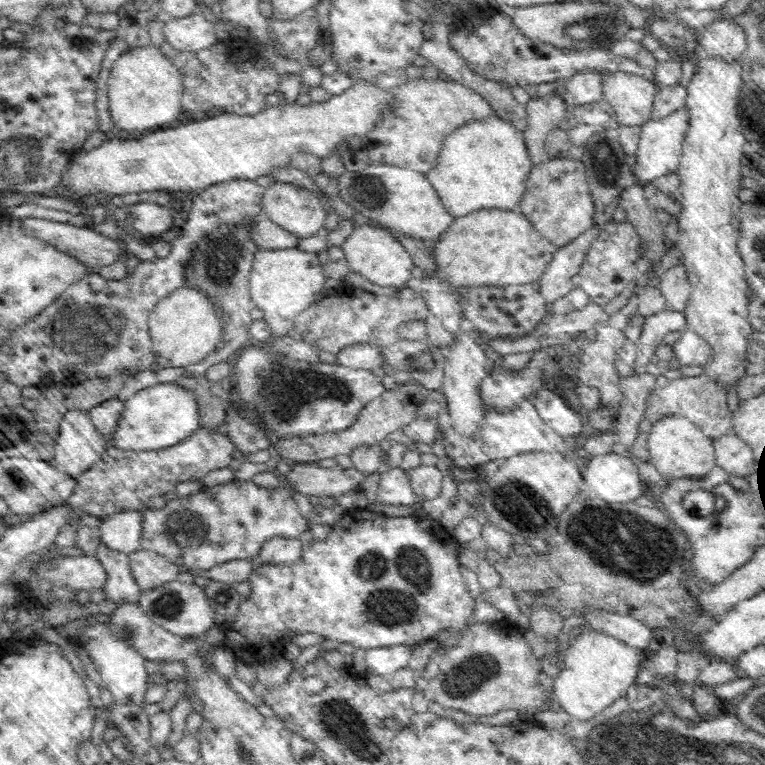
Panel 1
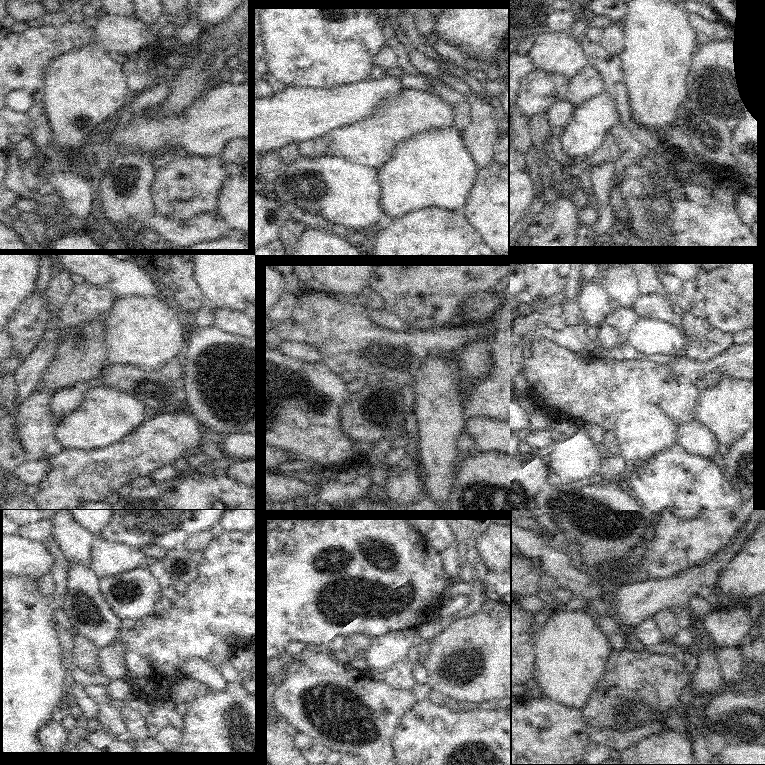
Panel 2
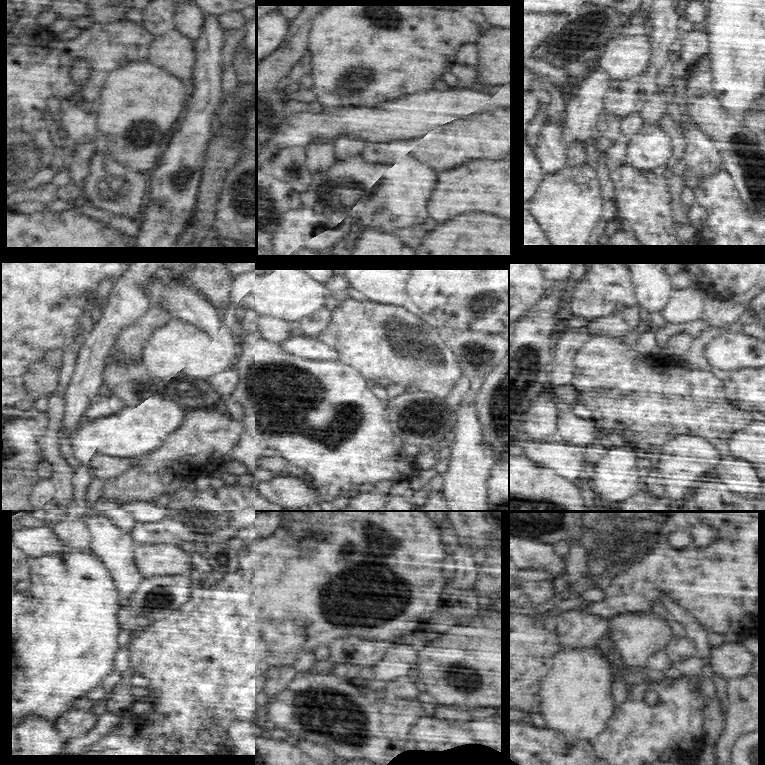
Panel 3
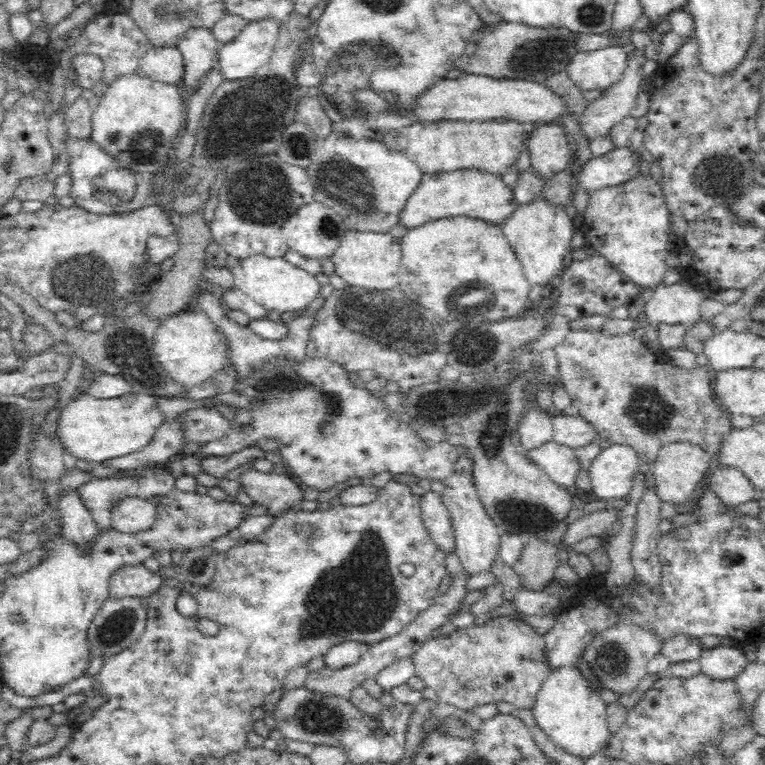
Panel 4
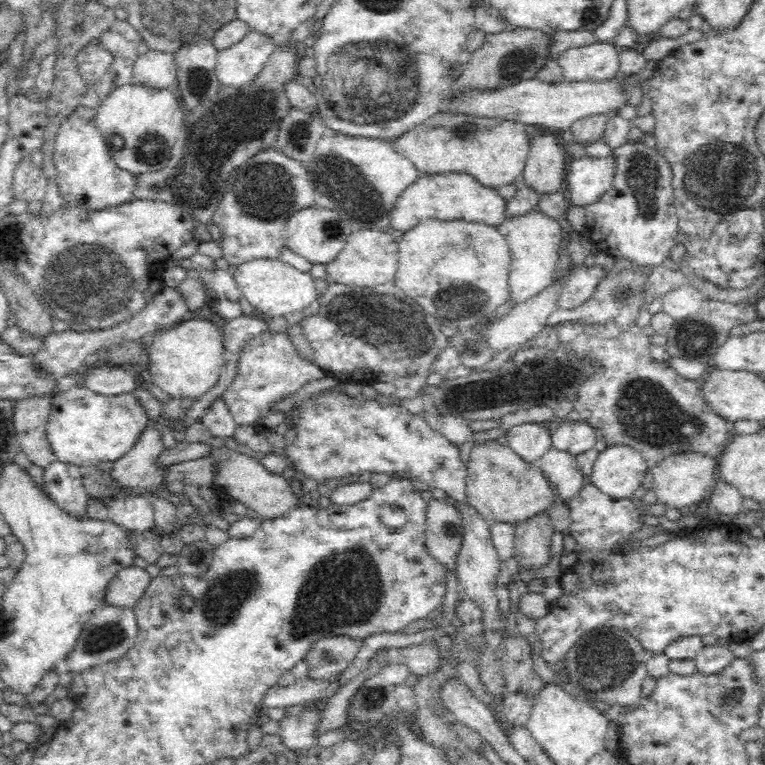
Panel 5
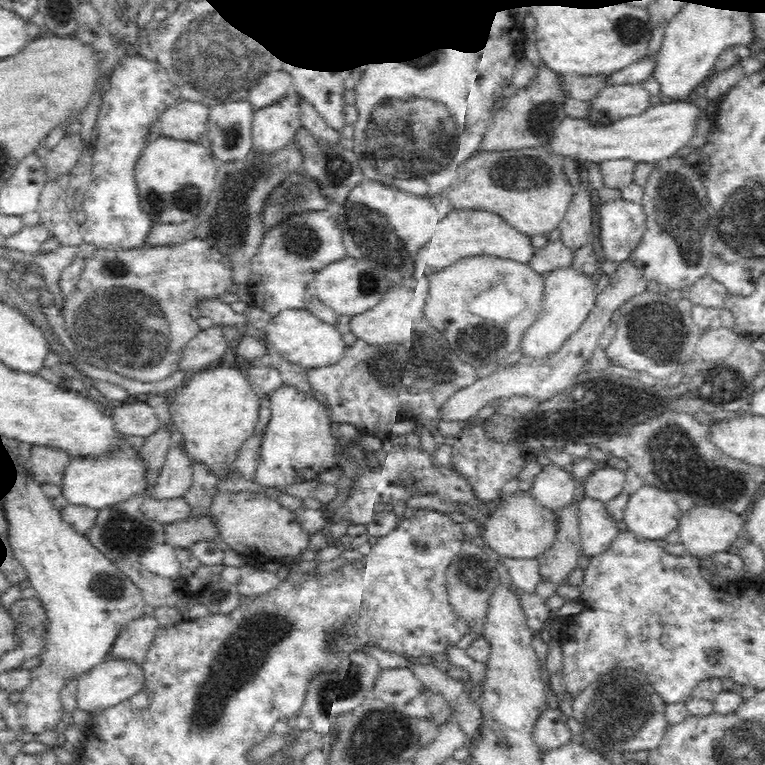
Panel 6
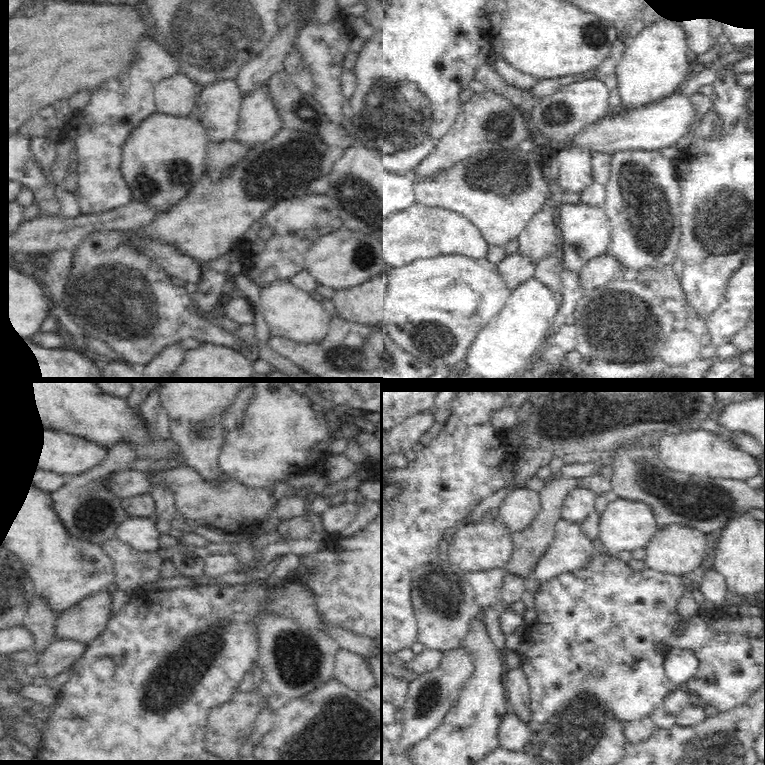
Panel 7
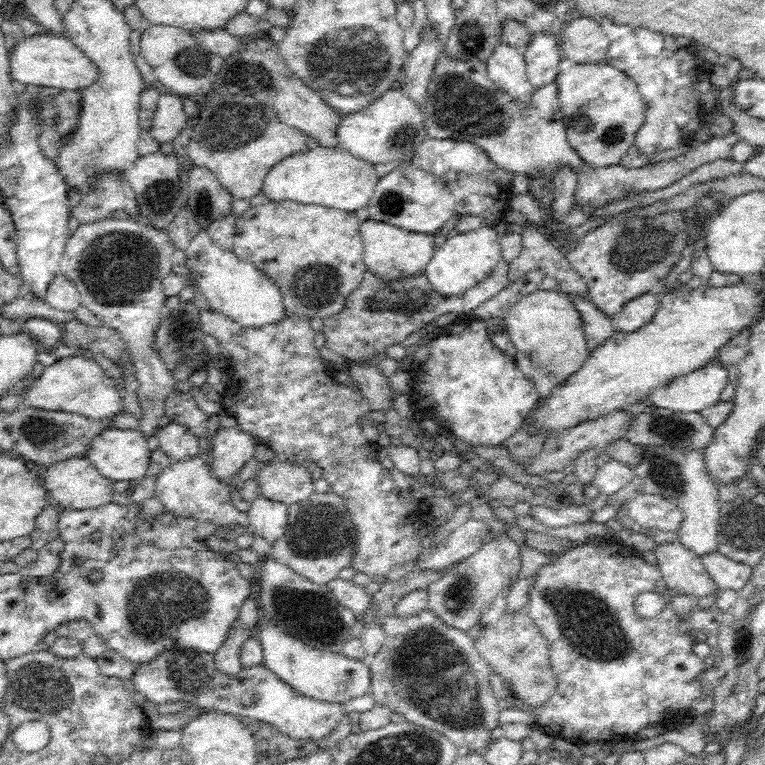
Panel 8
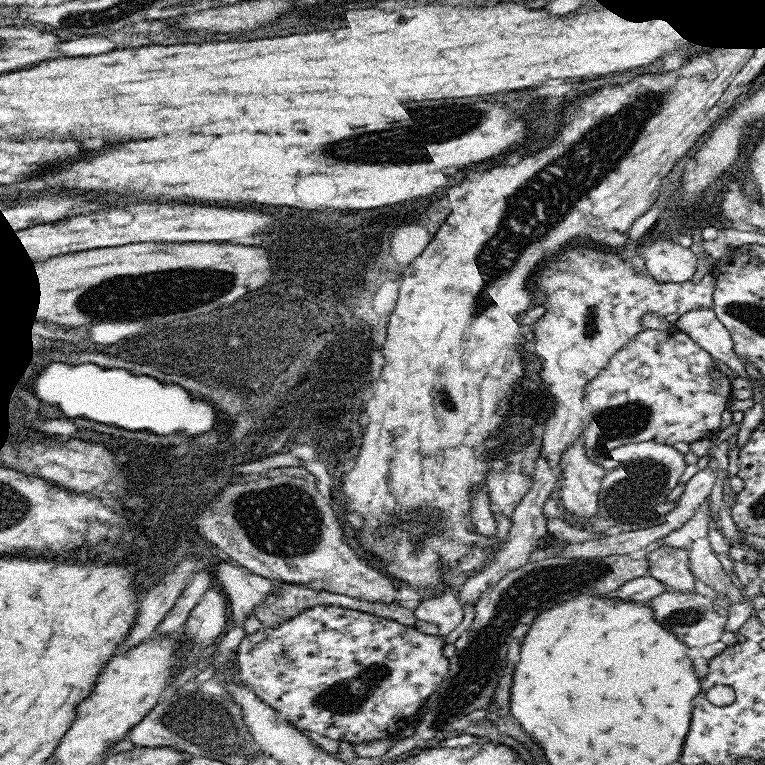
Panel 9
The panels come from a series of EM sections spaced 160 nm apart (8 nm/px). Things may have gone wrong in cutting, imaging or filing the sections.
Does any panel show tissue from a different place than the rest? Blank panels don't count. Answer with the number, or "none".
9

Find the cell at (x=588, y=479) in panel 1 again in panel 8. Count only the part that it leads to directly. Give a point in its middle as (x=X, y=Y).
(x=122, y=455)

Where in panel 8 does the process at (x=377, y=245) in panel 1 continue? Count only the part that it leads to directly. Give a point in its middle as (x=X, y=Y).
(x=391, y=252)

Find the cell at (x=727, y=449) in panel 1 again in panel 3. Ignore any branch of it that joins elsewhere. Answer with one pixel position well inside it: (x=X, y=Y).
(x=741, y=477)

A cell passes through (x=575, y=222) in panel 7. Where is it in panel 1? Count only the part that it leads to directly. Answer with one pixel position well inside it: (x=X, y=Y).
(x=660, y=152)

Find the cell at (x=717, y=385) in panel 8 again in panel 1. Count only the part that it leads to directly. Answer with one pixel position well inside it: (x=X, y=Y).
(x=161, y=416)

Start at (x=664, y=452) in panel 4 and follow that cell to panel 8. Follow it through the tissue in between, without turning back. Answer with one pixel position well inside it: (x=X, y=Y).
(x=74, y=483)

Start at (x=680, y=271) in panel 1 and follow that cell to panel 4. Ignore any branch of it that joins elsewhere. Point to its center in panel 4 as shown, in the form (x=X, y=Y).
(x=674, y=305)

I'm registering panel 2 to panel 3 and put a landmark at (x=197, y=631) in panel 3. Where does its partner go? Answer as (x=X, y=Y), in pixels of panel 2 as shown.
(x=148, y=631)

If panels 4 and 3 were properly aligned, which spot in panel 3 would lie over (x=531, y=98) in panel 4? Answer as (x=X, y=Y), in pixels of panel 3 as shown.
(x=552, y=81)

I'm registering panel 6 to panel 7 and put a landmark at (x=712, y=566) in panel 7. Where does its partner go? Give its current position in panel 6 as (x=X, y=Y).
(x=742, y=550)

